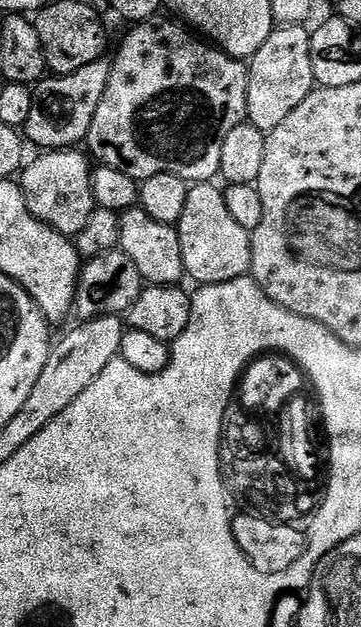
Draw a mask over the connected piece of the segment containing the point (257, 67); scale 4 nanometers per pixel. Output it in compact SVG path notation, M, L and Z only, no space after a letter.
M278 25L275 26L271 35L264 41L258 52L248 60L248 105L246 106L246 118L256 129L269 133L308 97L316 84L312 73L312 57L310 56L310 31L302 25Z

